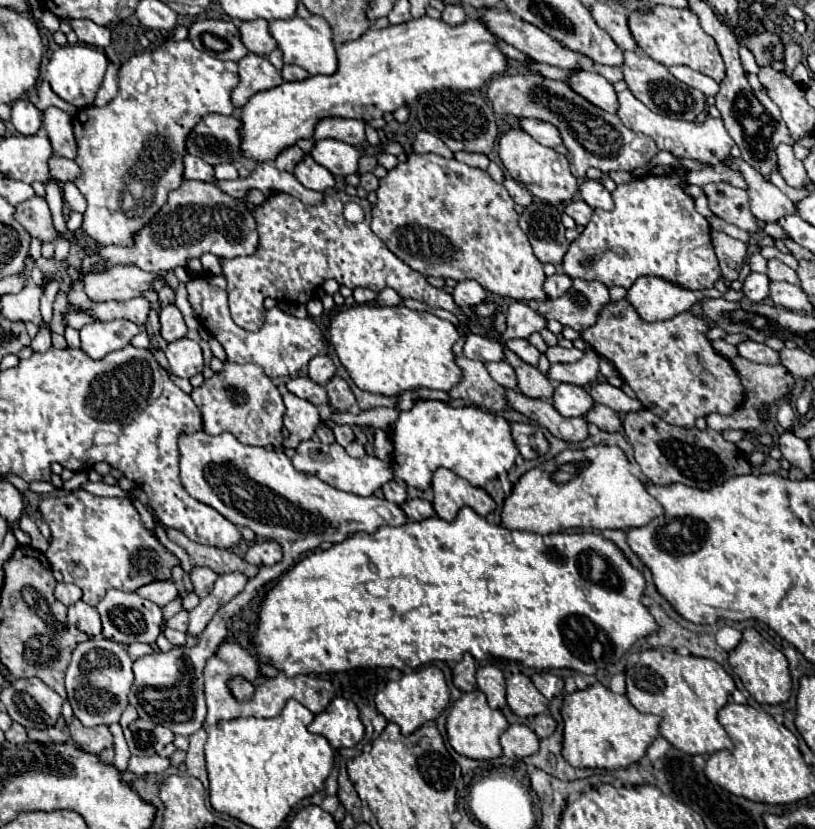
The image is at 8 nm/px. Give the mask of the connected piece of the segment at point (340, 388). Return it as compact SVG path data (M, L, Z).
M338 375L326 385L326 389L328 389L328 397L330 397L330 407L336 411L348 411L352 407L352 403L356 401L348 383Z

